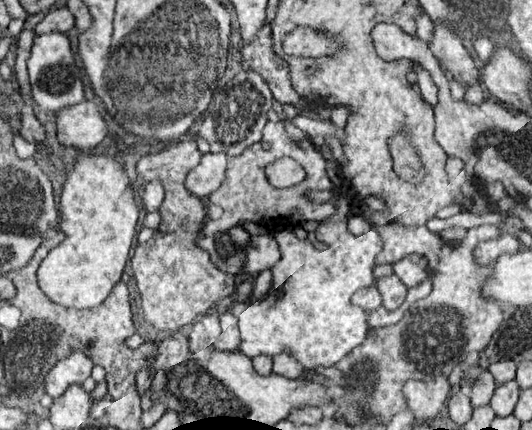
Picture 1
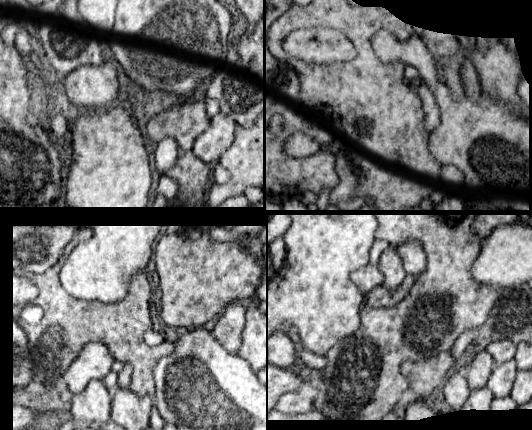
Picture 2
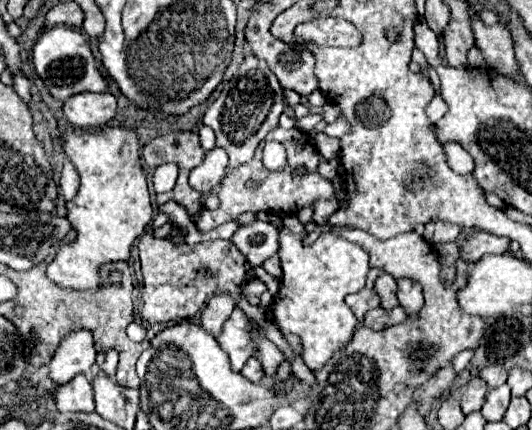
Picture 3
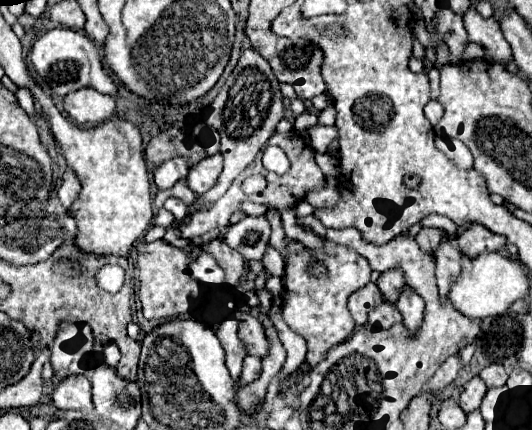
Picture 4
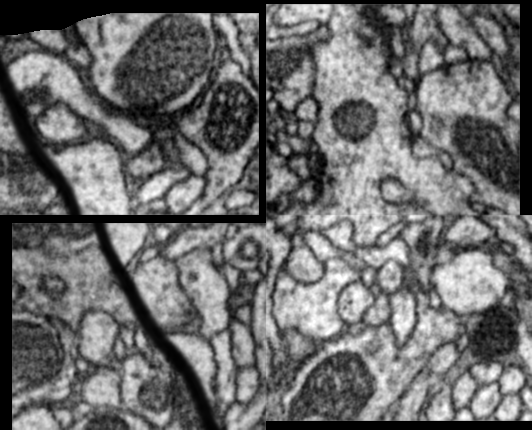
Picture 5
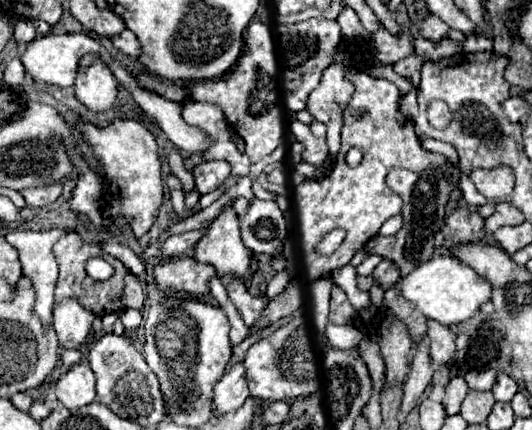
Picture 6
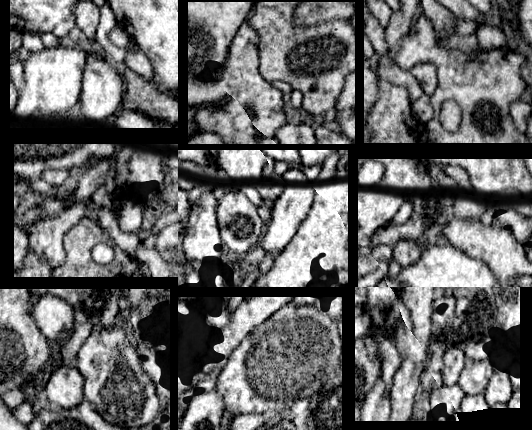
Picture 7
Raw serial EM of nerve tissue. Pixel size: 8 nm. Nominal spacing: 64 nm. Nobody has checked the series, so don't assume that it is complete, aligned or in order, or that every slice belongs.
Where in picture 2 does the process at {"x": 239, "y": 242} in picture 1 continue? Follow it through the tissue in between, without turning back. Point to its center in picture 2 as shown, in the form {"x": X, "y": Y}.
{"x": 248, "y": 233}

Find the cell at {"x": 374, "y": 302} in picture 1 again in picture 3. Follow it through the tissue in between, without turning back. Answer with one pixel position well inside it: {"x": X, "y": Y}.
{"x": 366, "y": 300}

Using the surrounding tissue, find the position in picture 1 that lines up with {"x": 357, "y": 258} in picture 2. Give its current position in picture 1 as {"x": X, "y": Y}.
{"x": 359, "y": 277}

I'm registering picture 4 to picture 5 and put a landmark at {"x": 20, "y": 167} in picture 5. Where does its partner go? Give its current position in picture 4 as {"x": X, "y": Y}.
{"x": 9, "y": 166}

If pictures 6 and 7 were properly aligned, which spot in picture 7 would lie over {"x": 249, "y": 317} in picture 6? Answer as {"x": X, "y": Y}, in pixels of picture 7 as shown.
{"x": 226, "y": 323}

